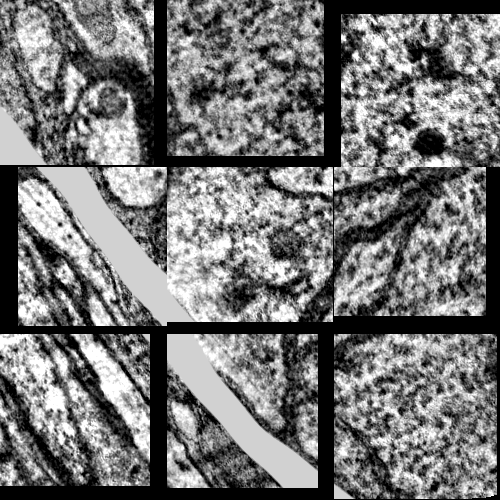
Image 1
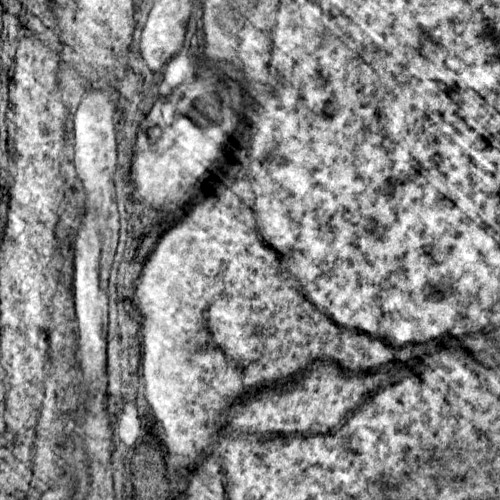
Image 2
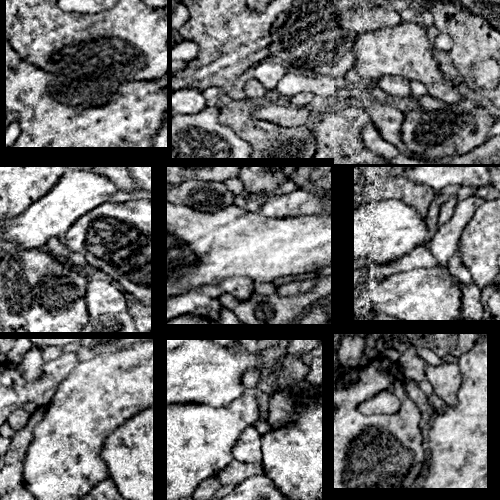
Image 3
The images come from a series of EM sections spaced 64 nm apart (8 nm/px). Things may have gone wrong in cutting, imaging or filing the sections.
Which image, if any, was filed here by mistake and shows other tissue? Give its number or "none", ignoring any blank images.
3

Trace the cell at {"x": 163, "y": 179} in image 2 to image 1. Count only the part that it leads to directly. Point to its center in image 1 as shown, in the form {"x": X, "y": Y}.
{"x": 113, "y": 151}

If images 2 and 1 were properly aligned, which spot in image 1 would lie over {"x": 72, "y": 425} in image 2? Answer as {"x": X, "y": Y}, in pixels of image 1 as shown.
{"x": 134, "y": 448}

